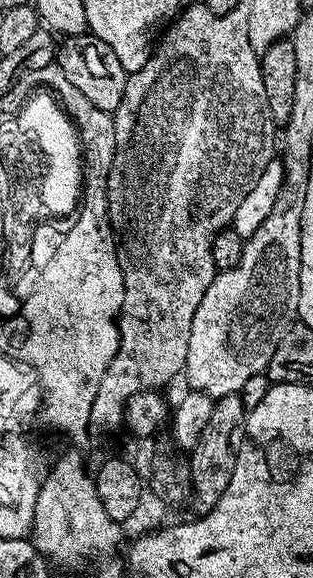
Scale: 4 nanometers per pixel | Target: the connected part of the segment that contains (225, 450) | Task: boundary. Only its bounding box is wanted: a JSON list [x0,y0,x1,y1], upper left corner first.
[189,393,248,515]

